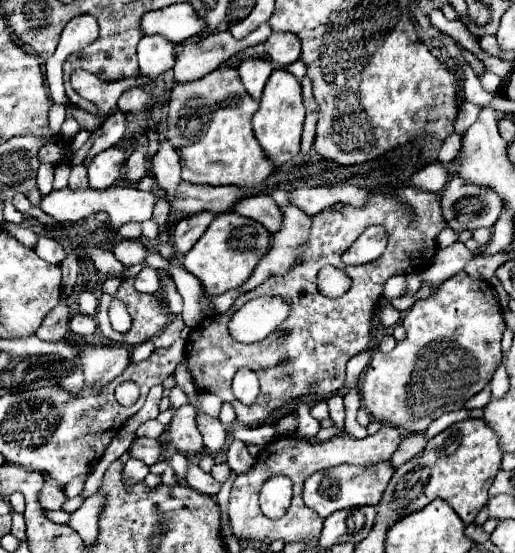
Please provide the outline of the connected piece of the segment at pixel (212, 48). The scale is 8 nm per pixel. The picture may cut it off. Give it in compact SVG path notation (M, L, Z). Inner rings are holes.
M262 24L254 32L250 32L246 38L236 40L230 32L216 32L206 38L200 38L198 44L186 46L174 66L174 78L178 82L194 82L210 74L212 70L220 68L228 58L234 54L252 48L260 42L264 42L272 34L268 24Z

